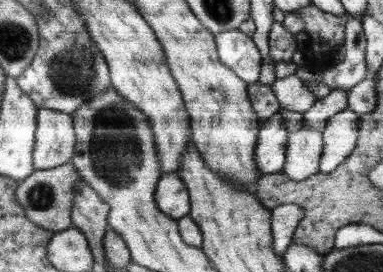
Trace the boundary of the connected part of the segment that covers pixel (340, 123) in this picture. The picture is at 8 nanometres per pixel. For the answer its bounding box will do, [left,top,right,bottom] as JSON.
[319,108,359,174]

